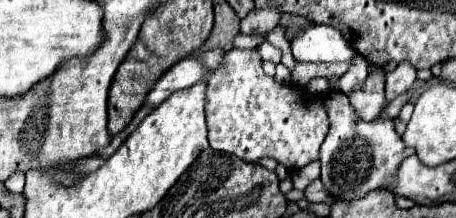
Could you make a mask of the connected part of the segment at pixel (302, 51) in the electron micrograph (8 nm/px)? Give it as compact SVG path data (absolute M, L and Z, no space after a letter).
M331 25L299 29L291 41L291 51L297 61L349 61L355 55L343 35Z

